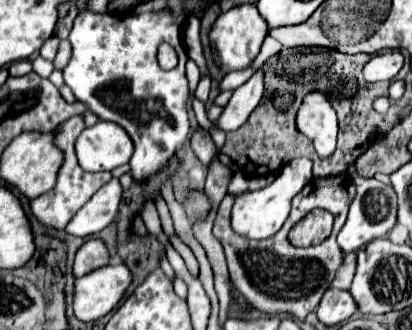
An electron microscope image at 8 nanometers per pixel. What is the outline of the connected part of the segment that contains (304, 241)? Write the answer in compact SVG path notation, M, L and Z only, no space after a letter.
M311 210L305 218L301 218L289 232L289 242L293 246L313 246L321 244L333 226L331 212L325 210Z

